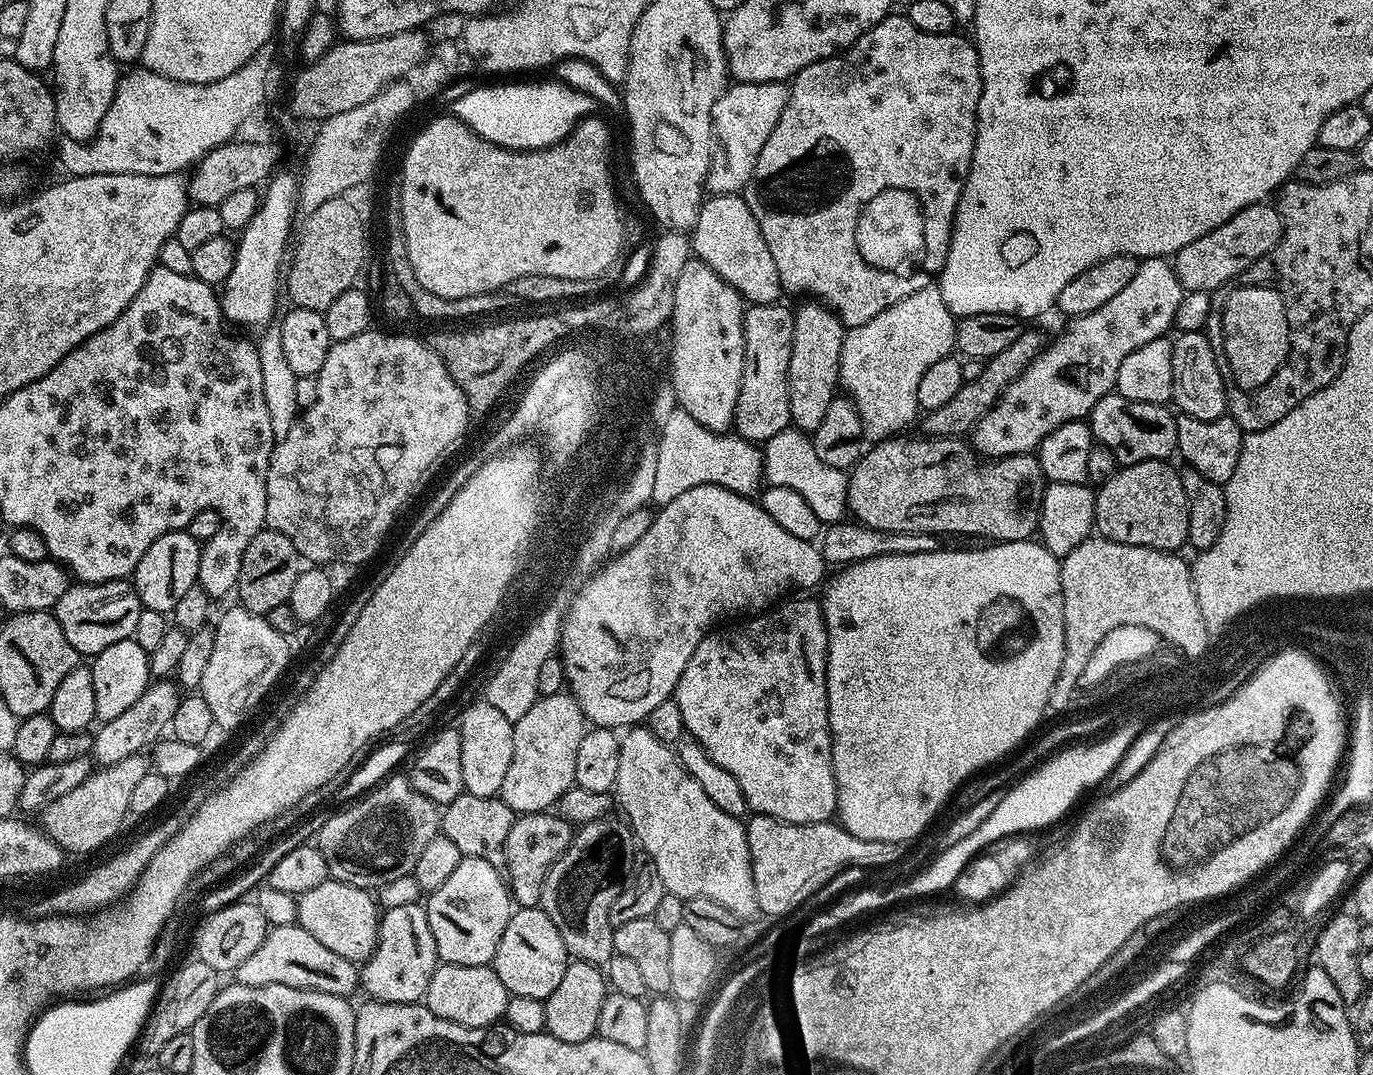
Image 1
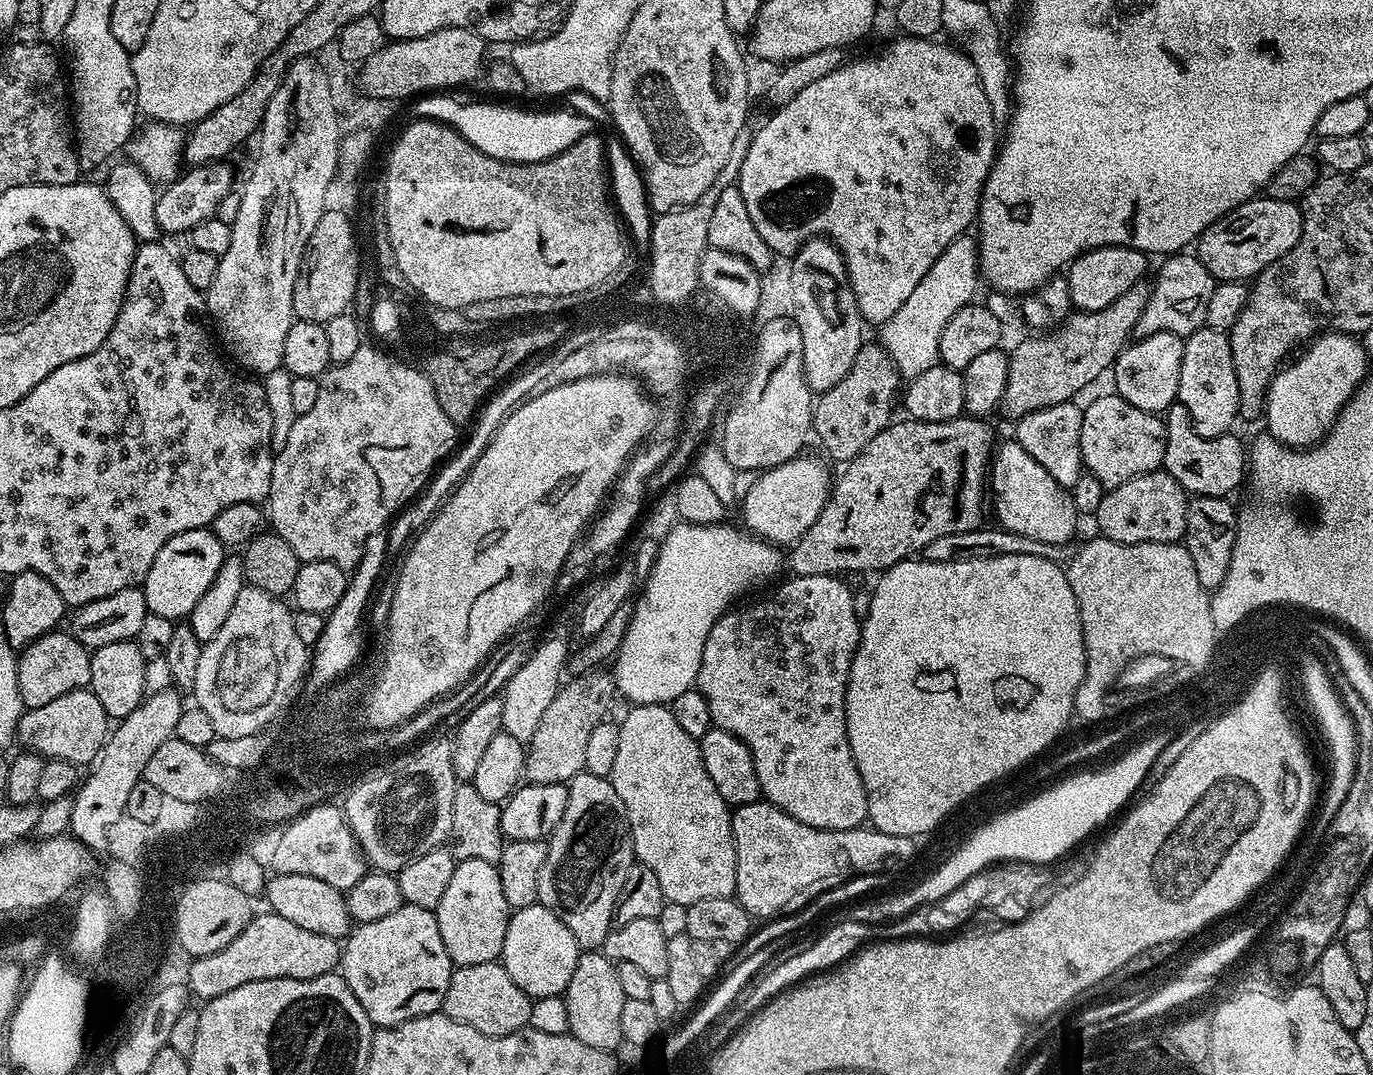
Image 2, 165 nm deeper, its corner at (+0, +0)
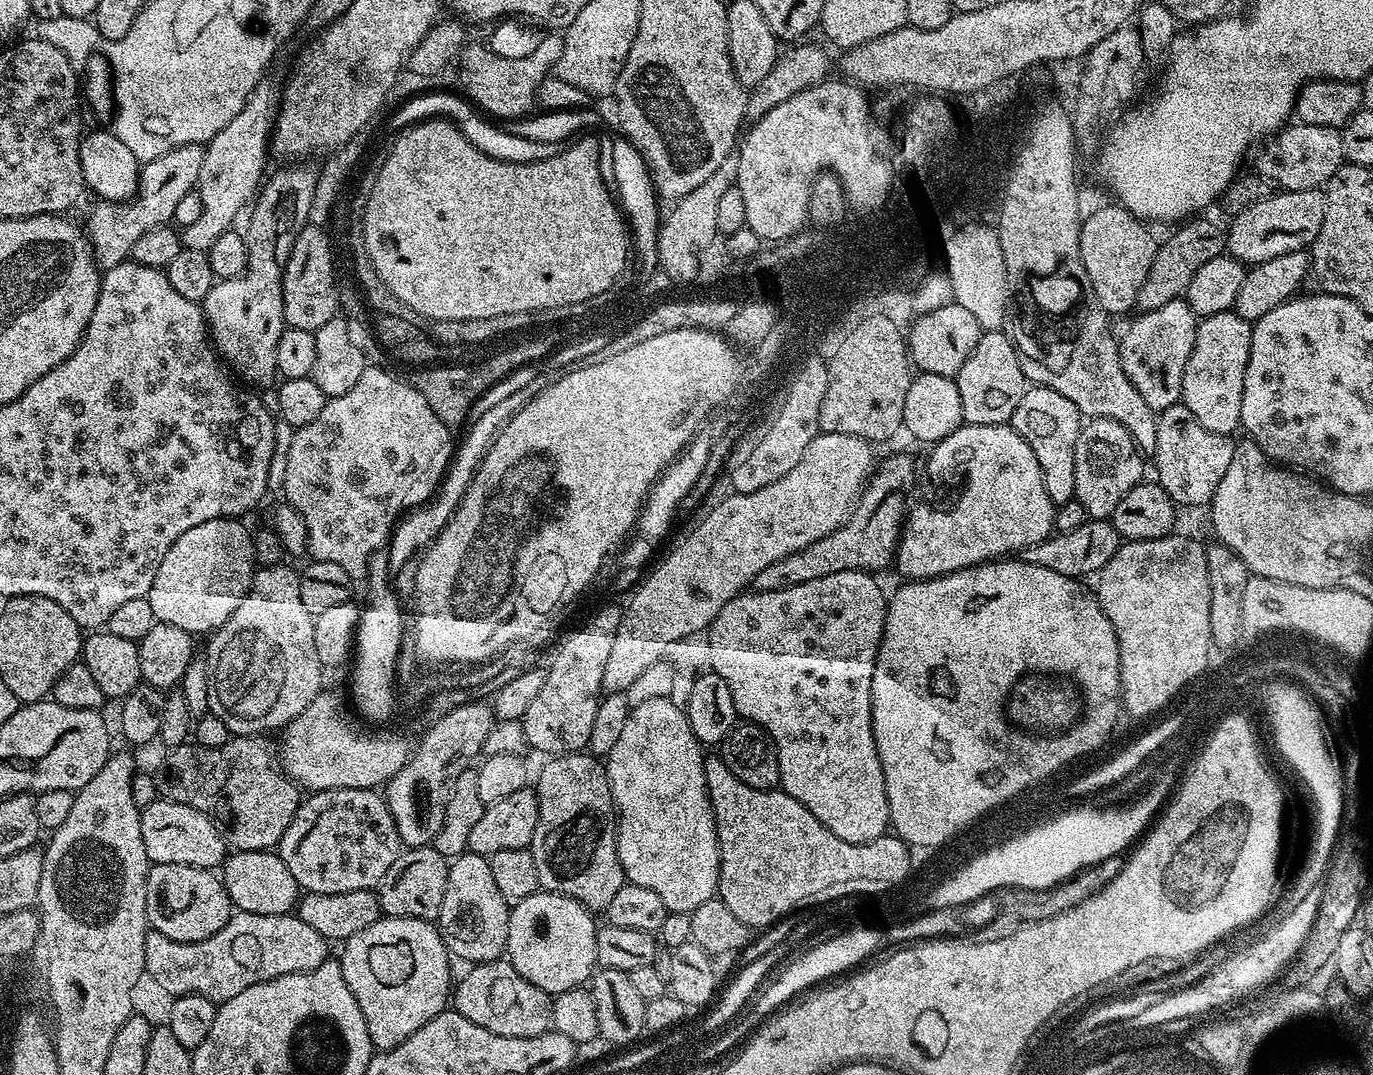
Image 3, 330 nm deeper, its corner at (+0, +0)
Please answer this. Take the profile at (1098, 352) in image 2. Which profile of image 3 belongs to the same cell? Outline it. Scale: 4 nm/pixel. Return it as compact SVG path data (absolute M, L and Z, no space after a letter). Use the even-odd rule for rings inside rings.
M1192 218L1181 223L1180 228L1168 241L1161 243L1154 254L1154 262L1150 262L1150 274L1146 274L1146 282L1142 282L1142 290L1138 290L1136 308L1140 312L1158 310L1158 306L1166 306L1166 302L1181 299L1187 293L1190 278L1198 274L1198 266L1206 266L1210 258L1221 255L1226 248L1226 232L1212 220Z

